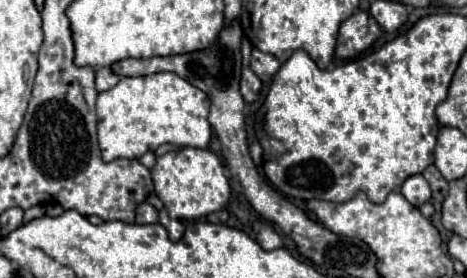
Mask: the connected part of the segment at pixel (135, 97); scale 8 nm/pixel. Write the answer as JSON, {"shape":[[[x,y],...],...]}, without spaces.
{"shape":[[[153,73],[145,77],[123,77],[113,89],[99,93],[97,97],[97,119],[99,119],[99,147],[103,153],[103,161],[113,159],[139,159],[147,151],[155,151],[163,143],[173,143],[177,147],[193,145],[207,147],[211,139],[211,125],[207,121],[209,115],[209,97],[189,85],[189,81],[177,77],[175,73]]]}

